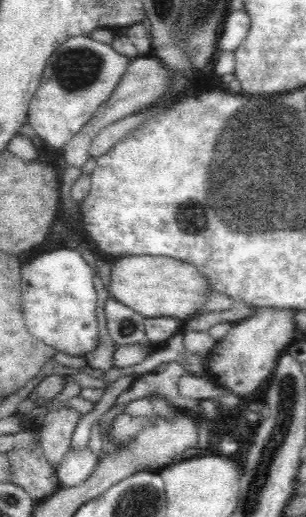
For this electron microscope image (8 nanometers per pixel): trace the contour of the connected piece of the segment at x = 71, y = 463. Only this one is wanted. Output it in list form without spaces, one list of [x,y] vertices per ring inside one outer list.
[[[87,446],[84,449],[71,447],[56,465],[56,473],[61,486],[77,486],[87,480],[98,460],[99,457],[93,455]]]

